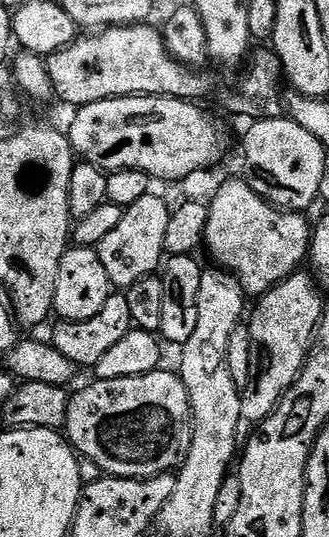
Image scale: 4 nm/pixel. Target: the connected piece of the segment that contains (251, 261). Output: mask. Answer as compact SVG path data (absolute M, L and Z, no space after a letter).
M237 177L224 183L216 191L216 196L208 203L208 220L204 234L204 247L212 254L217 268L228 272L240 284L245 296L259 297L278 286L286 277L301 270L300 262L307 260L312 246L313 224L308 224L307 214L298 211L281 211L273 203L267 203L243 178Z

